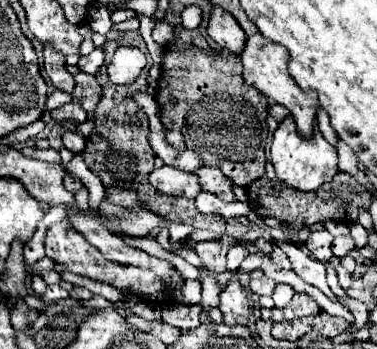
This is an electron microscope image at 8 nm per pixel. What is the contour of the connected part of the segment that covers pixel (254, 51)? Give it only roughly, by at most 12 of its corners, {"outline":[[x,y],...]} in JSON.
{"outline":[[255,33],[241,55],[245,83],[287,107],[311,137],[319,101],[287,71],[287,51]]}

